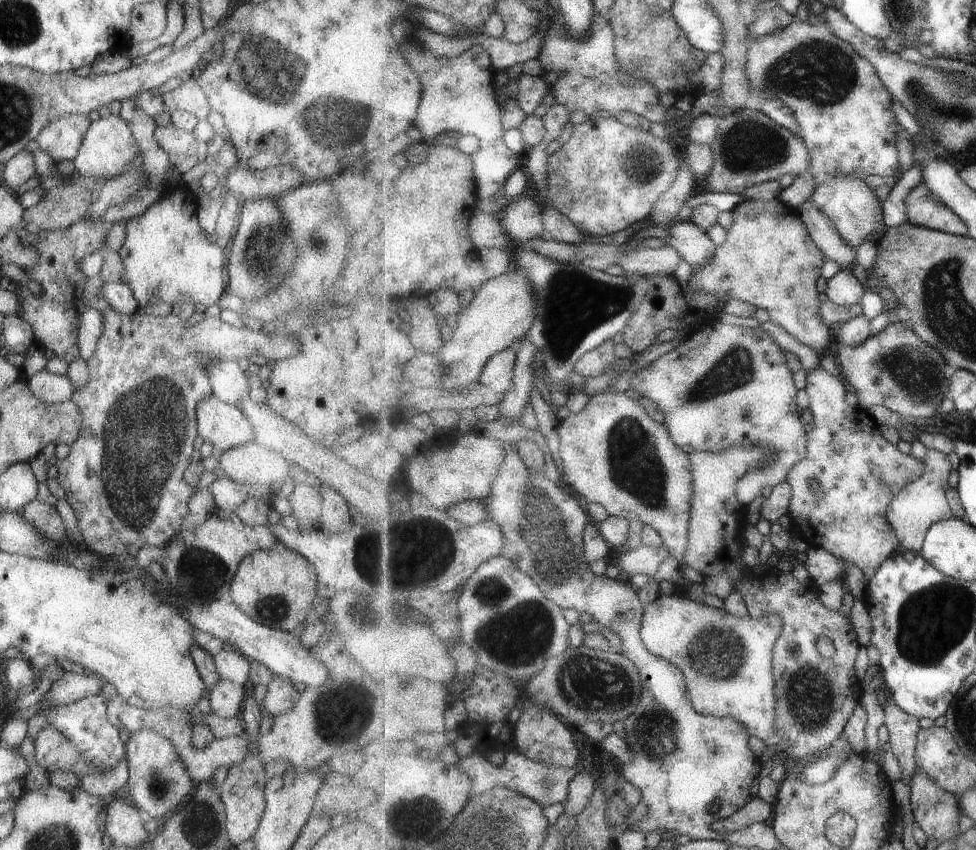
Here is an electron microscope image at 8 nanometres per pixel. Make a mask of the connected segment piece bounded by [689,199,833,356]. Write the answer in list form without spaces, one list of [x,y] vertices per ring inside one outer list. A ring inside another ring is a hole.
[[[746,199],[739,203],[732,211],[733,225],[728,229],[725,244],[715,250],[715,256],[709,264],[695,266],[690,284],[693,288],[715,294],[715,296],[727,296],[730,299],[741,300],[753,304],[753,306],[767,311],[773,323],[785,328],[791,336],[795,336],[801,344],[811,348],[817,355],[831,353],[829,350],[832,340],[828,325],[823,322],[819,308],[819,292],[817,292],[817,280],[822,277],[822,268],[828,258],[823,250],[813,242],[812,234],[808,226],[787,204],[780,199],[769,201],[757,201]]]

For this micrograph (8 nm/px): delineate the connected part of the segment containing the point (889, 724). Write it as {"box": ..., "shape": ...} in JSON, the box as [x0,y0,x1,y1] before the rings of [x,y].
{"box":[884,700,922,780],"shape":[[[893,700],[885,704],[884,712],[885,726],[890,734],[890,749],[903,771],[901,780],[913,780],[918,768],[917,738],[922,730],[919,728],[919,720],[901,710]]]}

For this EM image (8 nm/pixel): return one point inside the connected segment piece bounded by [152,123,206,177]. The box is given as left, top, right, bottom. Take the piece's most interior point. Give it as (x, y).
(183, 150)

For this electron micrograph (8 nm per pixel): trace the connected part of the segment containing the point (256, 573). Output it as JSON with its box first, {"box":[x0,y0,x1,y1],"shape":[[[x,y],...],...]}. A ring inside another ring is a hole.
{"box":[226,543,316,631],"shape":[[[276,543],[268,549],[261,549],[249,553],[241,559],[237,565],[234,575],[230,580],[226,599],[233,603],[241,612],[244,612],[251,620],[268,626],[272,629],[282,631],[297,631],[312,613],[315,603],[316,593],[316,574],[313,566],[309,564],[300,554],[290,551],[281,543]]]}

